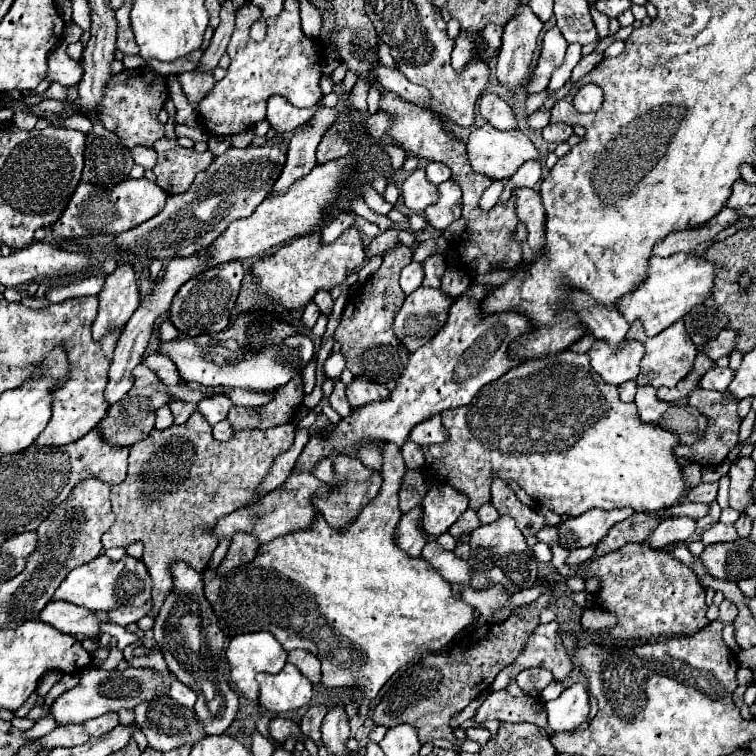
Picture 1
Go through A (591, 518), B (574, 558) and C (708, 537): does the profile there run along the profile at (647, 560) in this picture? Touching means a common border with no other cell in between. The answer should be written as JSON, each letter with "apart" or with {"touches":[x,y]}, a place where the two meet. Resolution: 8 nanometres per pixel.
{"A":{"touches":[560,541]},"B":{"touches":[574,564]},"C":"apart"}

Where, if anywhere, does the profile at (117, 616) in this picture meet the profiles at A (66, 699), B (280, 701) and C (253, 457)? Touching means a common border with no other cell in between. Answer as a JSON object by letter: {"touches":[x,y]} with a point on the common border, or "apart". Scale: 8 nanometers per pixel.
{"A":"apart","B":"apart","C":{"touches":[151,607]}}

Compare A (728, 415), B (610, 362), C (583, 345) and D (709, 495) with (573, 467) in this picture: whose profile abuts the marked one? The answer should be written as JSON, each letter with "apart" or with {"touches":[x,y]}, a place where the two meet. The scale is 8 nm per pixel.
{"A":{"touches":[673,449]},"B":{"touches":[597,373]},"C":{"touches":[576,352]},"D":{"touches":[682,495]}}

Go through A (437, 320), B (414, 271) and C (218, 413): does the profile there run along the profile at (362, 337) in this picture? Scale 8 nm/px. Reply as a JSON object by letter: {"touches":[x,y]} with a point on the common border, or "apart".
{"A":{"touches":[394,330]},"B":{"touches":[398,278]},"C":"apart"}

